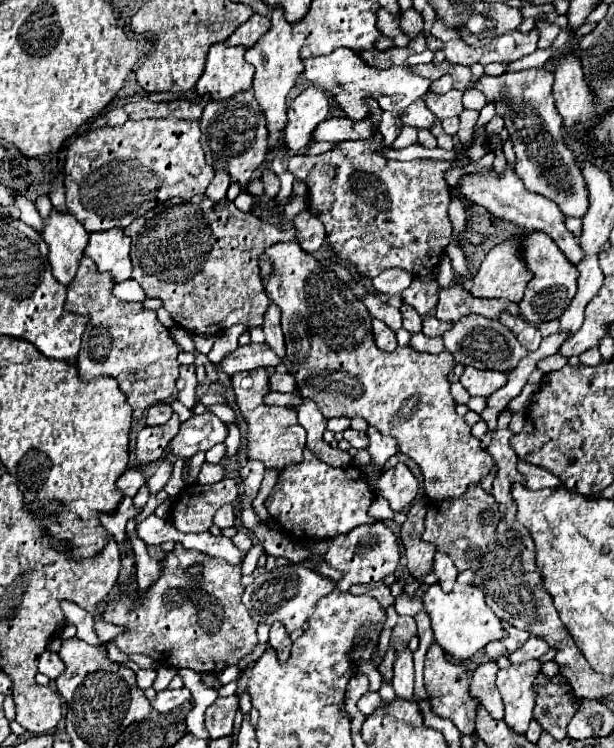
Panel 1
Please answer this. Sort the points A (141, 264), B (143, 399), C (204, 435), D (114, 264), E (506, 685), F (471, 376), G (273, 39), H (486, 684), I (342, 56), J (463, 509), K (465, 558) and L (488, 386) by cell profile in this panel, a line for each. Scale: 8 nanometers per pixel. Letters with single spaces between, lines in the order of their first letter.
A
B
C
D
E
F L
G
H
I
J K

